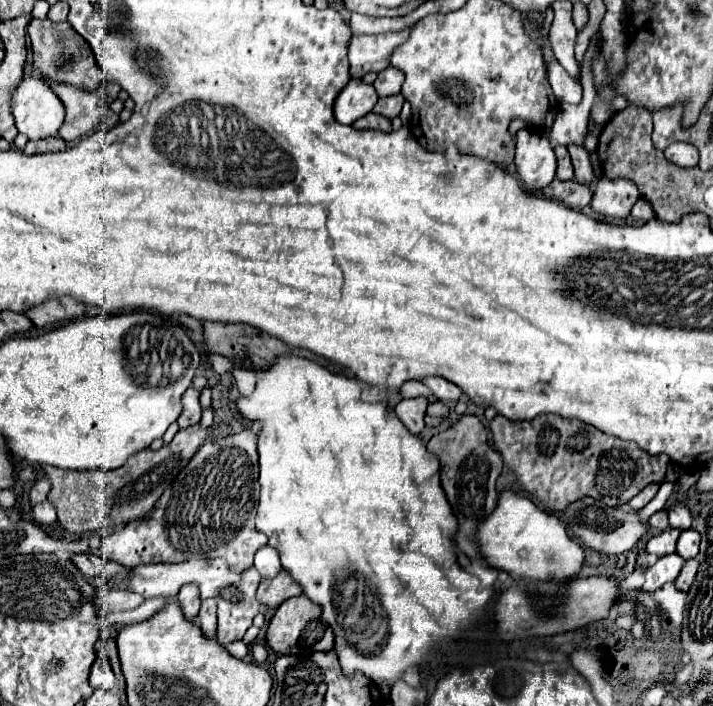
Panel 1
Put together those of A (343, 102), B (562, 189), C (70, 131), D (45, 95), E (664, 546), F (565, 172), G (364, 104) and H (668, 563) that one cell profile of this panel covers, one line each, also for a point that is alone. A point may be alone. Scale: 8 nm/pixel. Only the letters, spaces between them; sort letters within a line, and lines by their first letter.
A G
B
C
D
E
F
H

